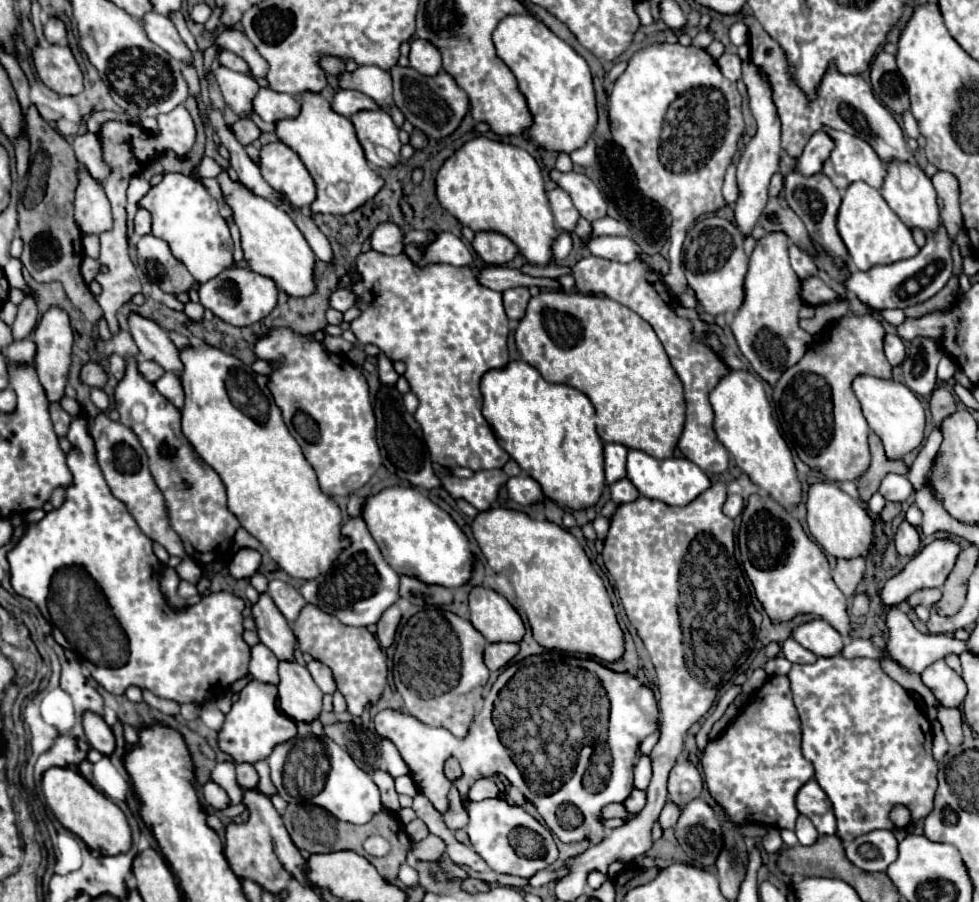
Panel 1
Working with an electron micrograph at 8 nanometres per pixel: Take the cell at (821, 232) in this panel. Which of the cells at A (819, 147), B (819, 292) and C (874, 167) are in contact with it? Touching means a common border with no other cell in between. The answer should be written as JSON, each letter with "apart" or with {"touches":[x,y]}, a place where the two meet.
{"A":{"touches":[807,174]},"B":"apart","C":{"touches":[832,182]}}

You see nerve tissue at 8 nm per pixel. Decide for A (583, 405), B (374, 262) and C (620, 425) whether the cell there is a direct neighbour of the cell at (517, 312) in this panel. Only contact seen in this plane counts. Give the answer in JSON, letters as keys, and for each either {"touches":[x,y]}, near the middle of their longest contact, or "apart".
{"A":"apart","B":{"touches":[504,309]},"C":{"touches":[525,312]}}

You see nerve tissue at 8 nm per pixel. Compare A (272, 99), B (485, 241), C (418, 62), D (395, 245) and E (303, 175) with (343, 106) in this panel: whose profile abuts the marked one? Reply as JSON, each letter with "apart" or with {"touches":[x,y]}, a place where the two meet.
{"A":"apart","B":"apart","C":"apart","D":"apart","E":"apart"}

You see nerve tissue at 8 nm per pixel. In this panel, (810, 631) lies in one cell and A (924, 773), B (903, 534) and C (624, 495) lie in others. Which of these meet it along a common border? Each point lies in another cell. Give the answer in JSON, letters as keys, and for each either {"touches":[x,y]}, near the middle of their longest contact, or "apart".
{"A":{"touches":[829,657]},"B":"apart","C":"apart"}

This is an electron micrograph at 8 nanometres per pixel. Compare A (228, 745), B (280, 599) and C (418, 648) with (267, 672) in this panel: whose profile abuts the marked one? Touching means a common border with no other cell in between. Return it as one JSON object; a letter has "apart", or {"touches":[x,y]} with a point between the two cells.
{"A":{"touches":[265,682]},"B":"apart","C":"apart"}

